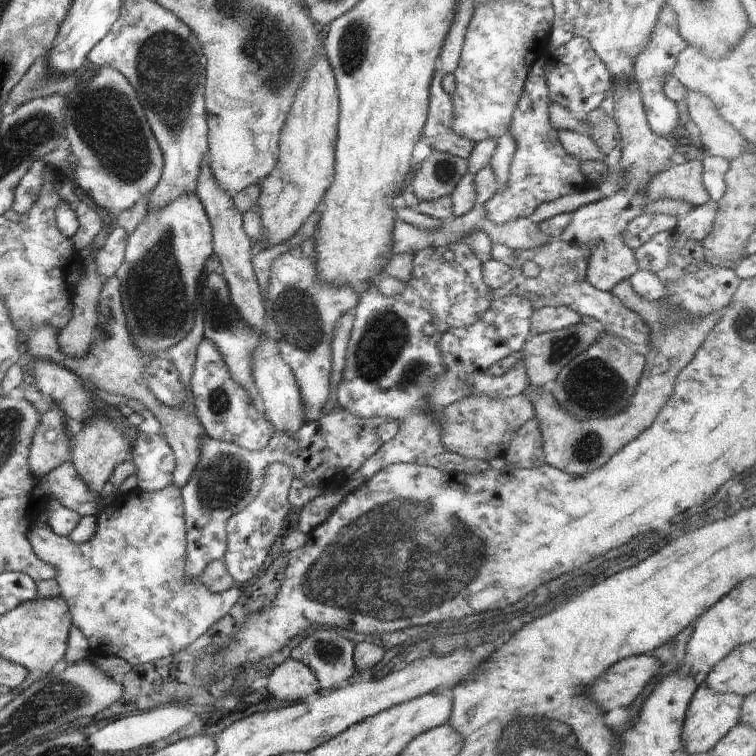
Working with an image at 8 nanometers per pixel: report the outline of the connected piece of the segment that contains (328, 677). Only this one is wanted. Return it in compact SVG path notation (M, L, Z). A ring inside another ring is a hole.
M318 626L292 649L290 656L306 664L316 675L321 691L326 692L339 687L340 683L353 676L356 666L353 659L354 646L355 642L338 634L337 628Z

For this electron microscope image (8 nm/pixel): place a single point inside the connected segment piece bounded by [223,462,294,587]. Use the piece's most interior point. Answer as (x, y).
(250, 533)

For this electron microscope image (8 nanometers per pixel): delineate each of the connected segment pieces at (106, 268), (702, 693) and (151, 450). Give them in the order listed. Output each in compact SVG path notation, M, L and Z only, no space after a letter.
M114 225L106 238L106 244L96 254L96 268L104 279L115 276L122 266L129 235L125 228Z
M703 680L693 694L682 728L682 744L688 755L709 752L736 724L740 723L744 697L732 693L717 693L710 690Z
M136 432L132 446L135 474L130 474L117 489L120 494L139 488L144 492L158 492L172 483L175 466L174 453L168 441L159 434Z

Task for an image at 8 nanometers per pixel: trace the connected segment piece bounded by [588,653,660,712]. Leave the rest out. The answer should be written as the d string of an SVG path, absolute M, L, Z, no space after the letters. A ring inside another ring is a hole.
M658 653L628 657L610 666L594 682L588 696L598 702L604 711L627 707L644 690L652 676L658 673L660 662Z

